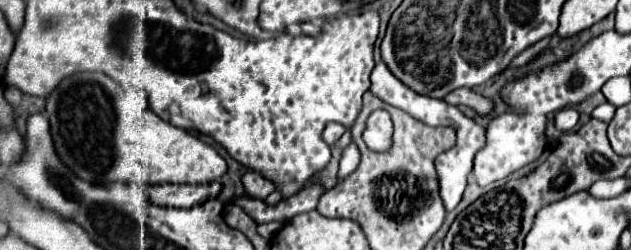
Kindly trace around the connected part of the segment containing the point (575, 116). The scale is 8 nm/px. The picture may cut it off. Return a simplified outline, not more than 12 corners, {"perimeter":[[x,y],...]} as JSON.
{"perimeter":[[564,108],[555,114],[558,130],[571,130],[578,122],[580,113]]}

